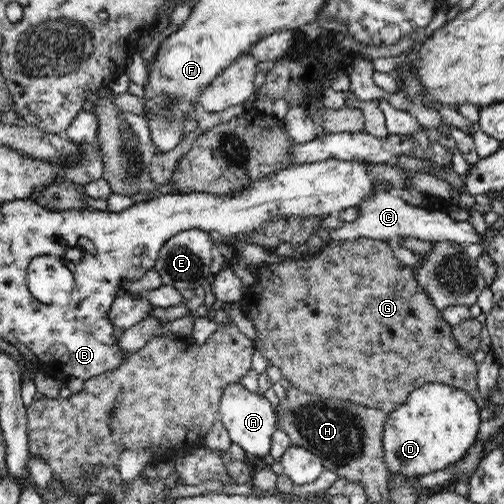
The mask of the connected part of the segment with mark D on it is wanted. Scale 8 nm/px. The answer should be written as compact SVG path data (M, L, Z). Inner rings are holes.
M440 383L424 385L410 391L407 399L397 404L386 417L382 438L386 466L389 472L416 478L446 468L468 453L473 446L478 424L481 421L478 406L468 397L466 391Z

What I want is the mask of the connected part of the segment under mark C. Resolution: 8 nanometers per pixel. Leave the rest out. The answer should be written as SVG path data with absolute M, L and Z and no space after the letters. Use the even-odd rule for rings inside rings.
M376 192L358 209L361 210L361 214L356 221L343 225L338 230L329 232L329 239L325 243L326 246L334 245L334 247L340 247L347 241L352 241L360 237L372 238L376 241L384 242L390 242L402 237L413 237L431 243L450 240L463 247L471 244L479 245L483 241L483 236L476 232L470 222L456 222L451 220L445 212L440 212L439 210L429 211L423 207L411 206L396 194Z

